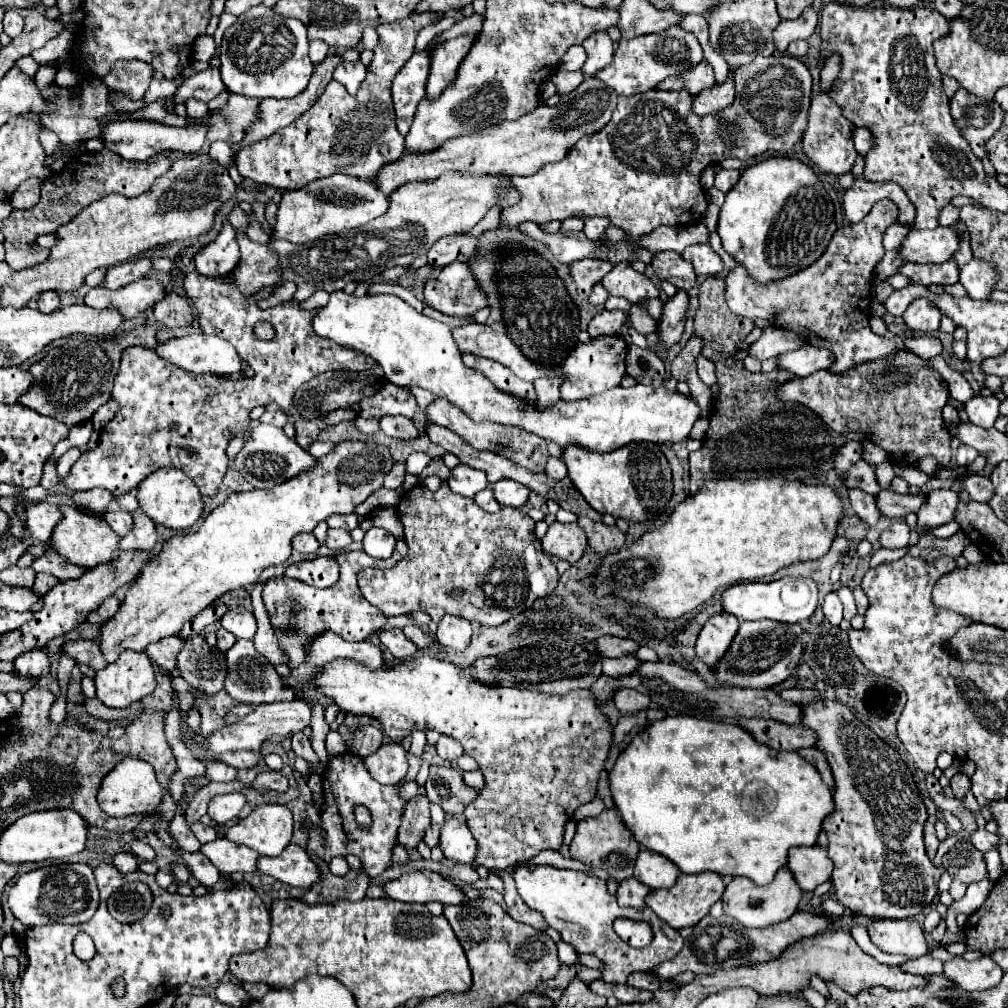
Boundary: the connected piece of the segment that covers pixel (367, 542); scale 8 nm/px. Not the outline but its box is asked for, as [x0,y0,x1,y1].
[362,528,396,558]

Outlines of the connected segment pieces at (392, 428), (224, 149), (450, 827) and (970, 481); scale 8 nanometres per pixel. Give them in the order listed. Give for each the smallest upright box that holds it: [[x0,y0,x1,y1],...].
[[380,416,418,440],[208,142,234,168],[440,818,476,864],[964,474,994,502]]

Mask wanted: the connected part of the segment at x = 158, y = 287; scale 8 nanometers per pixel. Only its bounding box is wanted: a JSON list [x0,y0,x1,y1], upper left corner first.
[84,278,164,318]

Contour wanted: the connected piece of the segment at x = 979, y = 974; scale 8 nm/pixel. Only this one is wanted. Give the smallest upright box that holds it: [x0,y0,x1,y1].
[944,956,1002,992]

